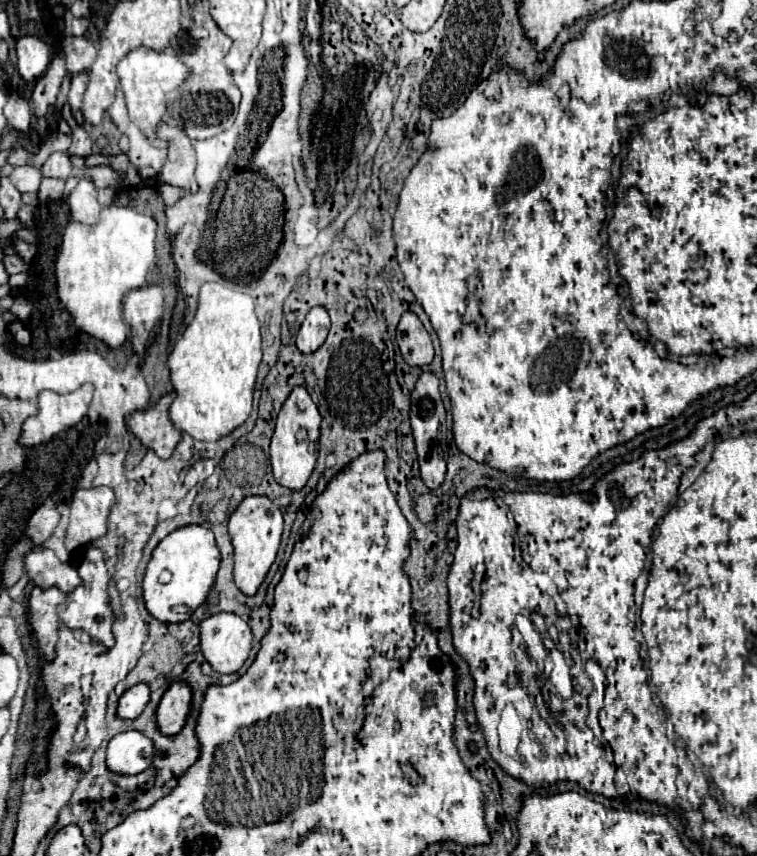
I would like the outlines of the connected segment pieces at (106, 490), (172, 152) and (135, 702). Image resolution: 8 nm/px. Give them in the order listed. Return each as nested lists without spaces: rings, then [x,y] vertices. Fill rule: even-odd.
[[[110,487],[78,489],[72,499],[70,527],[66,531],[66,549],[74,551],[108,533],[108,517],[116,505]]]
[[[166,123],[158,127],[158,137],[168,141],[168,159],[162,171],[158,173],[158,179],[162,183],[176,185],[190,193],[196,193],[196,151],[192,141],[186,137],[182,129],[170,127]]]
[[[138,683],[128,689],[118,701],[118,715],[122,719],[136,719],[150,701],[150,687],[146,683]]]

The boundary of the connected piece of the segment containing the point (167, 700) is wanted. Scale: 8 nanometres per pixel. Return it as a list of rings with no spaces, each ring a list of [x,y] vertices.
[[[174,681],[156,709],[156,723],[164,735],[176,735],[184,727],[190,711],[192,687],[184,681]]]

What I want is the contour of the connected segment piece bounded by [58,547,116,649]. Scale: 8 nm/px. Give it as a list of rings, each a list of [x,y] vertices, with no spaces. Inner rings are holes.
[[[88,547],[86,557],[84,557],[78,573],[84,579],[84,585],[76,587],[68,595],[66,607],[58,607],[60,609],[58,615],[60,615],[62,623],[68,629],[72,629],[72,631],[80,629],[80,631],[88,633],[92,641],[102,643],[104,647],[110,649],[114,645],[114,641],[116,641],[112,637],[112,625],[114,625],[116,617],[114,617],[114,613],[112,613],[110,605],[108,605],[108,571],[106,571],[106,565],[104,565],[104,553],[100,549],[96,549],[96,547]]]

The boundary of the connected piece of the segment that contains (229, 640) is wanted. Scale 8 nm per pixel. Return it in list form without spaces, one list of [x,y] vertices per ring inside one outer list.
[[[218,613],[200,623],[200,643],[206,661],[218,673],[236,673],[250,655],[252,631],[234,613]]]

